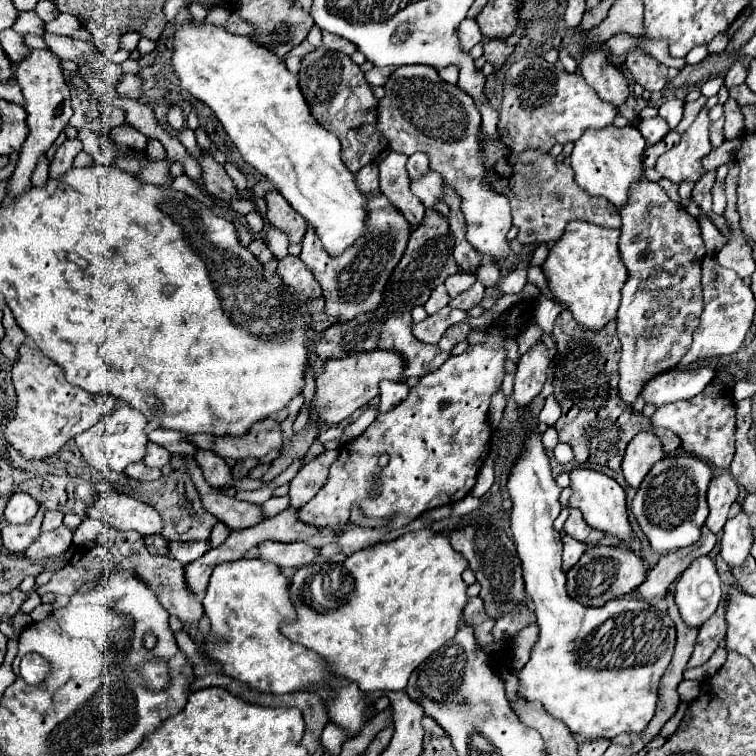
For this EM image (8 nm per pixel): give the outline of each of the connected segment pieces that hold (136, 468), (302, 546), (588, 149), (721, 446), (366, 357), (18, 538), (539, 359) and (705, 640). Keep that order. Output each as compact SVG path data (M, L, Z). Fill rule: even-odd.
M144 461L128 465L128 469L124 469L124 473L126 473L128 477L132 477L132 479L138 479L138 481L154 481L154 479L158 479L158 477L162 475L160 469L148 467Z
M266 541L258 549L260 549L260 559L266 559L278 567L310 565L318 555L318 547L312 547L306 543Z
M608 125L604 129L586 129L578 141L574 141L574 151L570 155L572 169L576 173L576 183L588 191L590 195L606 197L616 207L626 205L630 185L640 179L642 173L642 151L646 149L646 141L634 125L626 125L622 129Z
M708 385L704 393L692 399L662 405L652 415L652 423L678 433L686 453L700 457L714 467L730 467L730 461L734 457L736 417L734 417L734 401L730 399L730 395L724 395L724 389Z
M374 349L368 353L356 353L344 359L326 359L324 371L316 377L316 393L310 403L310 415L324 425L338 425L356 409L364 407L372 397L378 395L378 385L384 379L400 379L402 357L396 351Z
M38 505L36 515L24 523L24 525L8 525L2 523L2 539L4 539L4 547L10 553L22 553L28 549L28 545L32 545L32 541L36 541L36 537L40 535L40 523L44 519L44 505Z
M538 343L532 351L520 357L518 371L514 377L514 401L520 407L530 405L532 399L540 395L546 383L548 365L550 365L550 357L544 343Z
M726 595L720 599L720 605L716 609L716 613L700 627L698 633L698 641L694 647L694 653L688 661L688 667L700 667L702 663L706 663L710 659L710 655L718 649L718 643L724 639L726 635Z

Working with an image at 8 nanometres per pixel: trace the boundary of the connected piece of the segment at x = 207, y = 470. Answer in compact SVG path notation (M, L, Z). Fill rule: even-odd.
M196 449L194 453L194 463L202 469L204 479L212 485L212 487L224 487L224 485L232 485L232 469L226 465L226 461L206 449Z

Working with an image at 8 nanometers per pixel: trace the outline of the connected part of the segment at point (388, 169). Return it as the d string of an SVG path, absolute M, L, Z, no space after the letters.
M390 151L388 157L378 165L380 167L380 191L404 213L412 227L420 225L426 207L410 191L410 179L406 173L406 155Z

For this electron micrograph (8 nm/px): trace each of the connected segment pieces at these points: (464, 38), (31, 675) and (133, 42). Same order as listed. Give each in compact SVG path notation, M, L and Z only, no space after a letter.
M464 19L460 23L458 37L460 37L462 49L472 49L476 43L480 43L482 41L482 31L480 31L476 19Z
M28 653L20 661L20 675L28 685L38 685L38 681L44 681L44 675L48 675L48 661L36 653Z
M130 31L130 33L124 33L120 37L120 47L128 49L128 51L134 51L138 47L138 41L140 41L140 35L136 31Z

